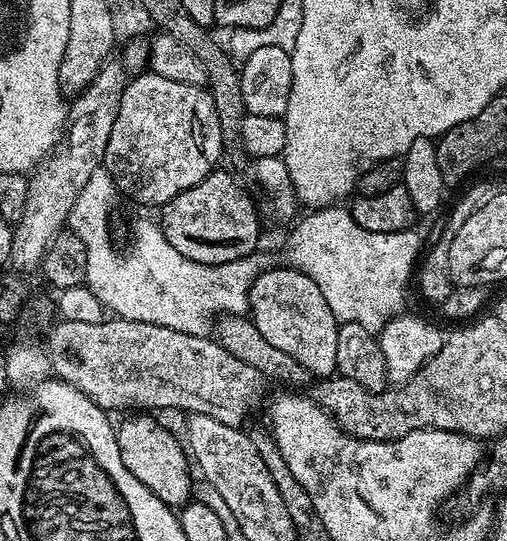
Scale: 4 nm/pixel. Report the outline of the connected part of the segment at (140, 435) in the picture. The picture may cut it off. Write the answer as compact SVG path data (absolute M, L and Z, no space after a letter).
M132 414L129 420L124 420L116 428L118 454L122 458L122 466L142 482L162 502L169 506L183 506L189 503L192 496L194 476L188 473L190 456L185 445L175 440L156 420L151 420L148 414Z

